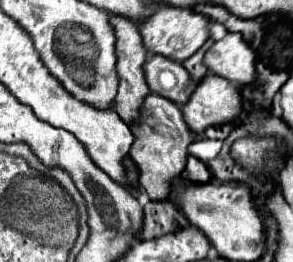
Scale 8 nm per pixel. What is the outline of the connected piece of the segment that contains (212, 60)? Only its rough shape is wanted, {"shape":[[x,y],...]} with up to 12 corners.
{"shape":[[227,33],[205,55],[211,73],[239,87],[259,81],[255,51]]}

